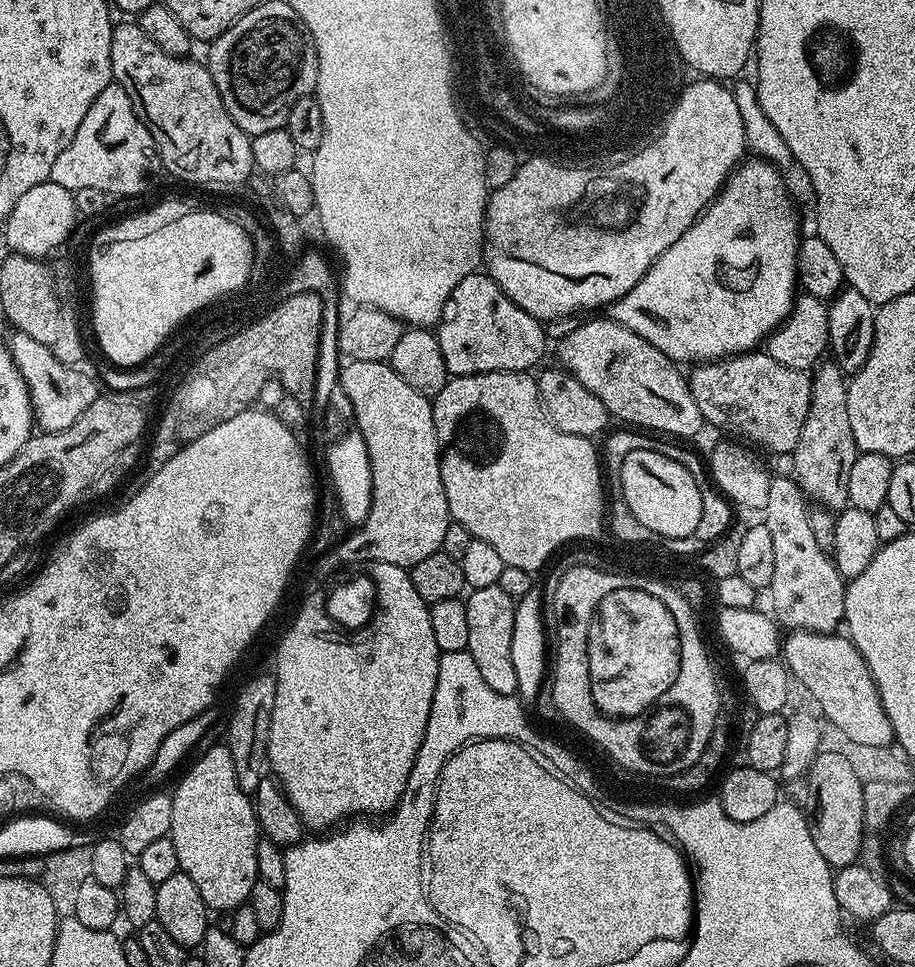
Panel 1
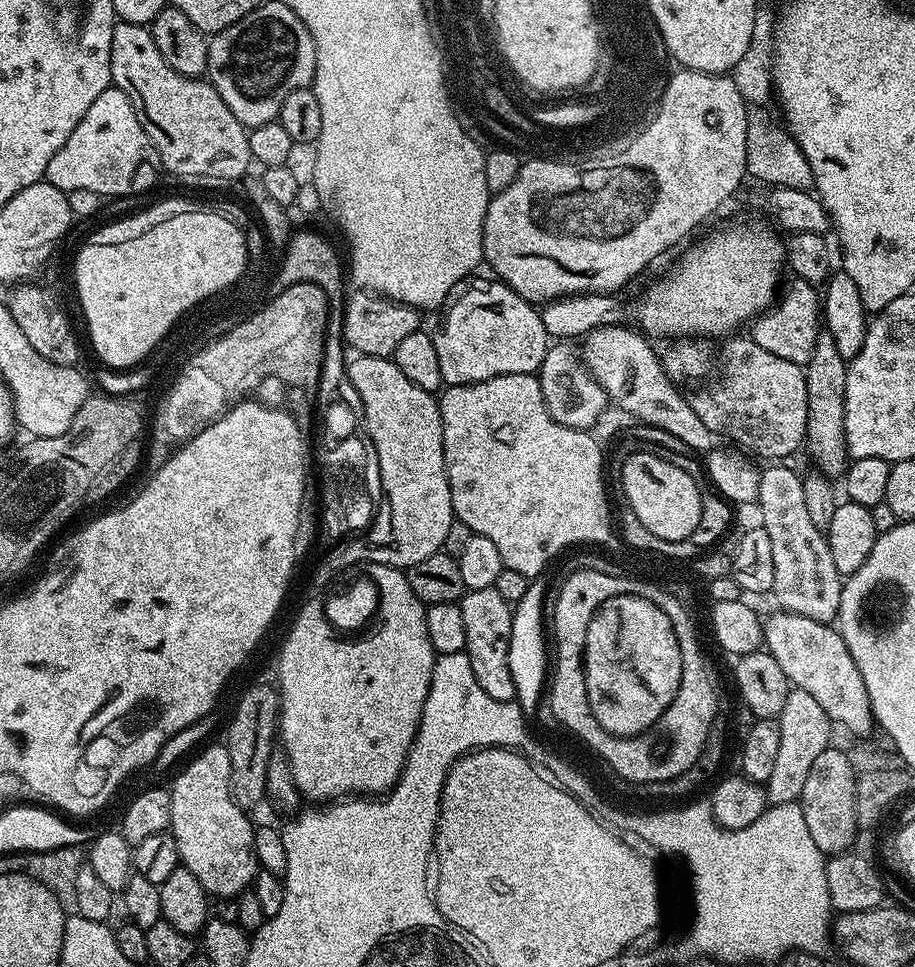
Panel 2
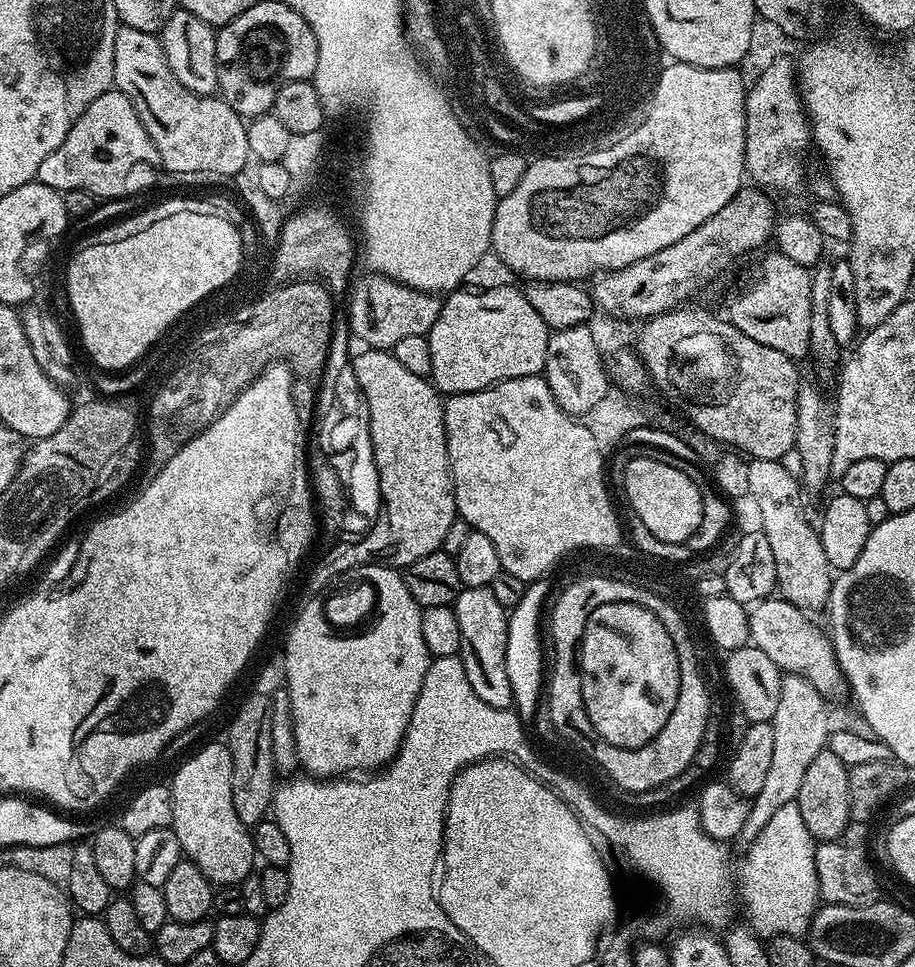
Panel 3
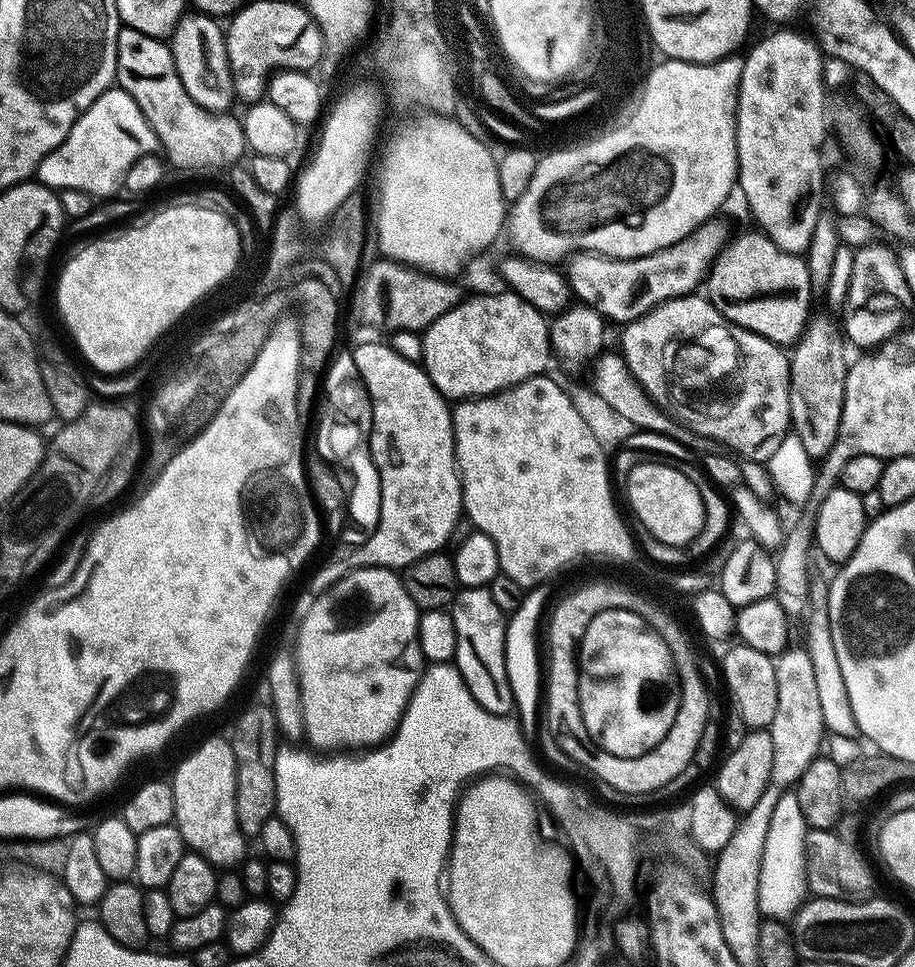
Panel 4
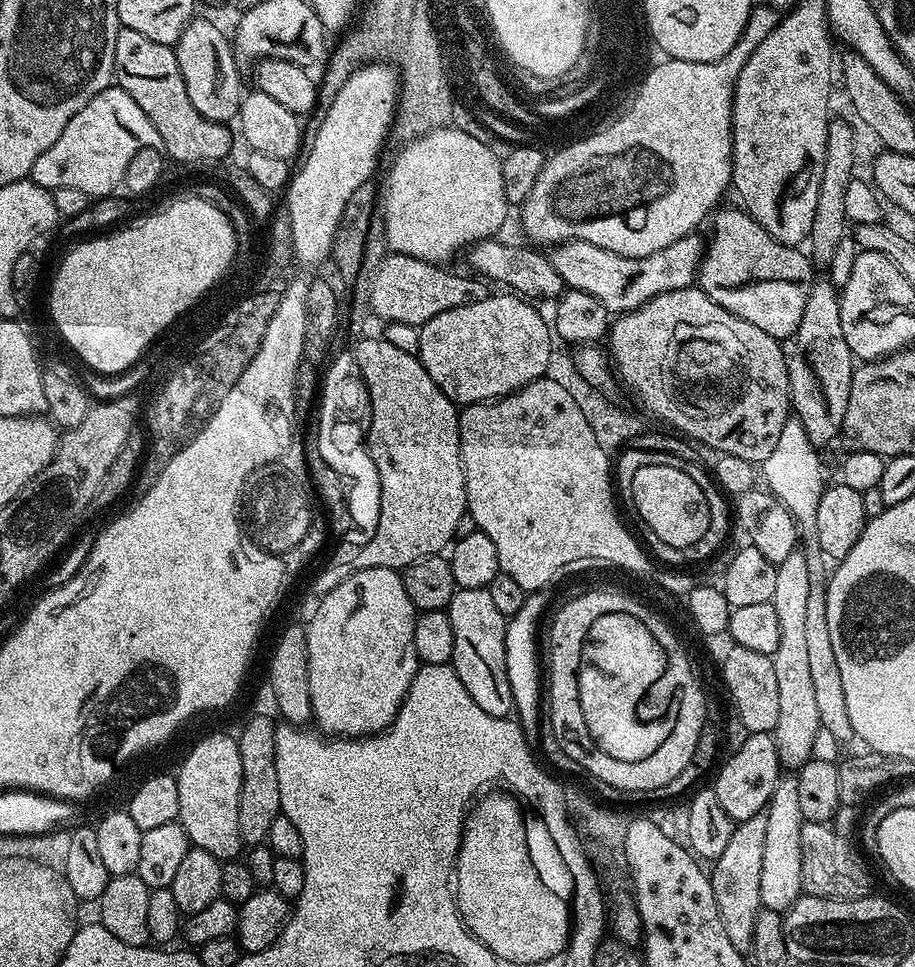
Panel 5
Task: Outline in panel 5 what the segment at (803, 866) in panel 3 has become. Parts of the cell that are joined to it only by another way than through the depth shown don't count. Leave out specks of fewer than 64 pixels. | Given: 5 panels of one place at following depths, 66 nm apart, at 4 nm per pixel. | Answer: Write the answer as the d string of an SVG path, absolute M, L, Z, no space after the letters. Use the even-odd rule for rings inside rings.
M784 778L777 784L766 808L766 850L762 858L762 894L760 903L783 913L802 894L802 858L800 857L800 831L806 823L798 806L798 786L795 779Z

